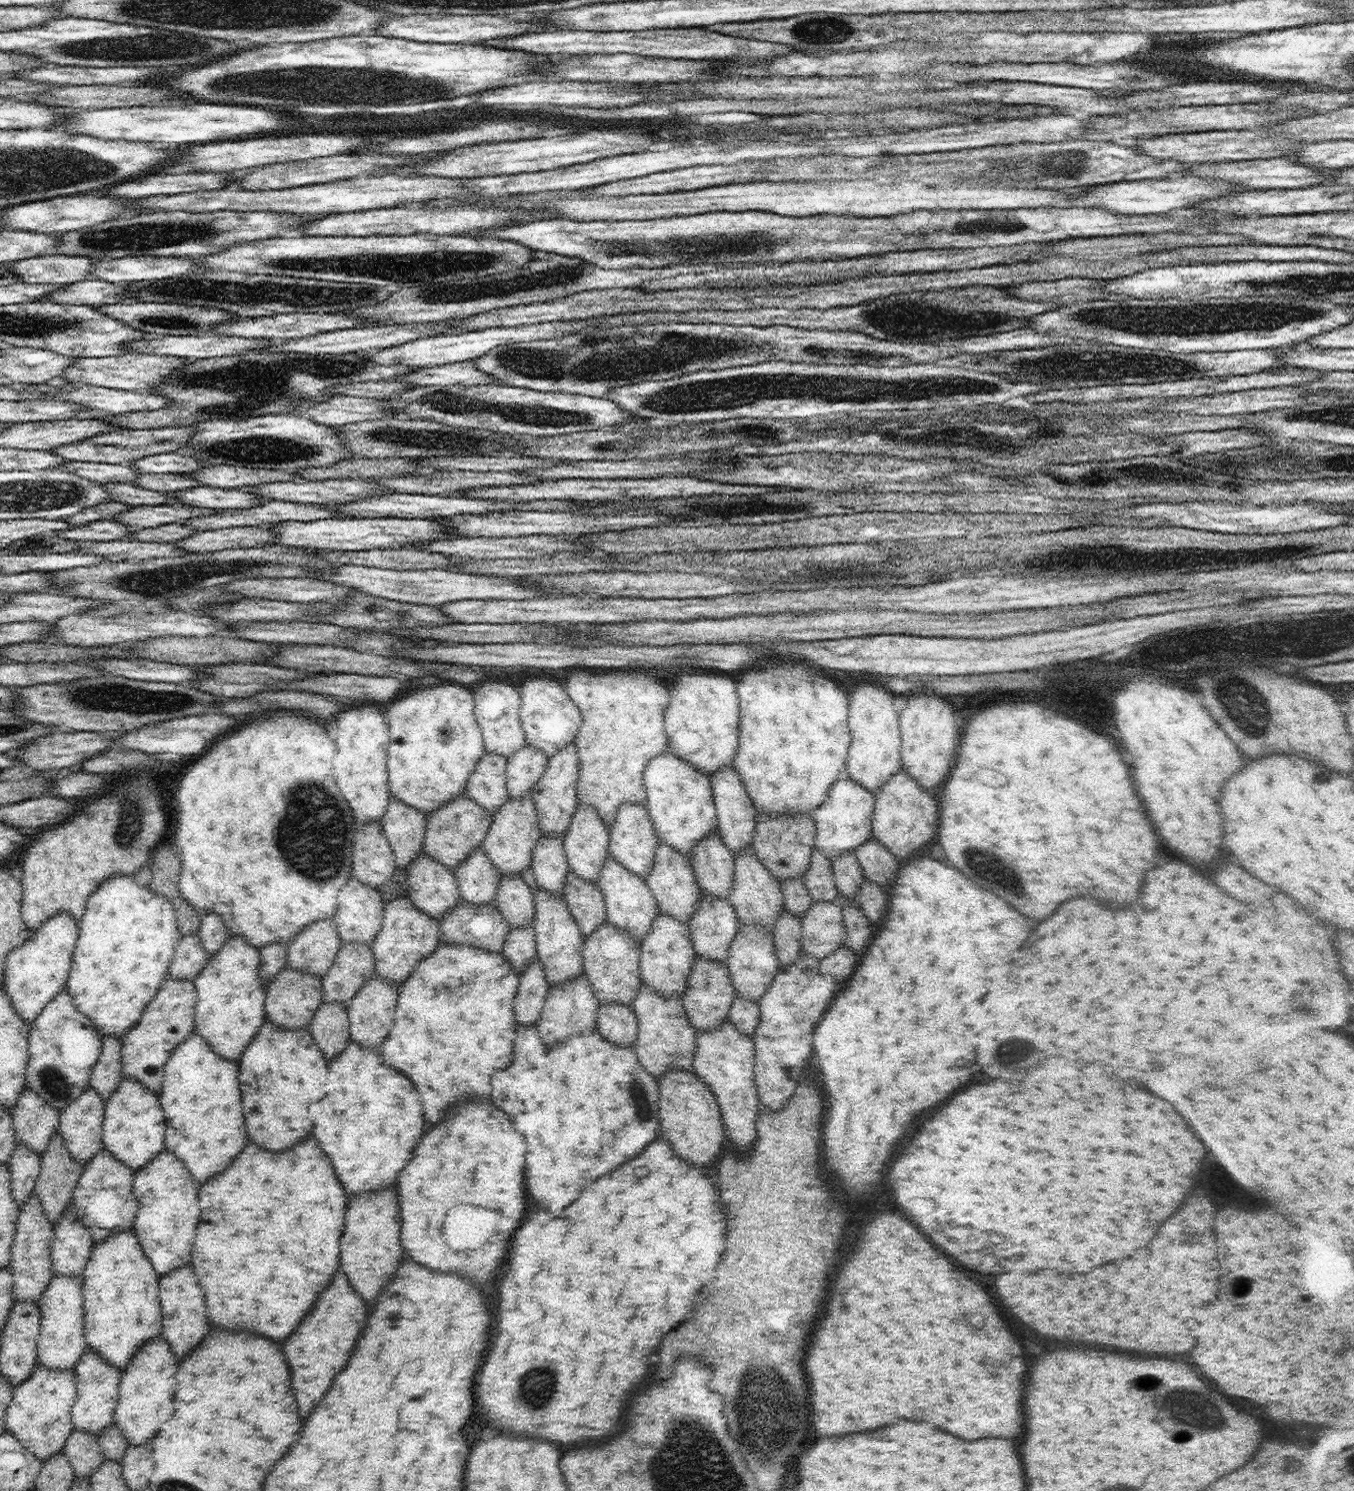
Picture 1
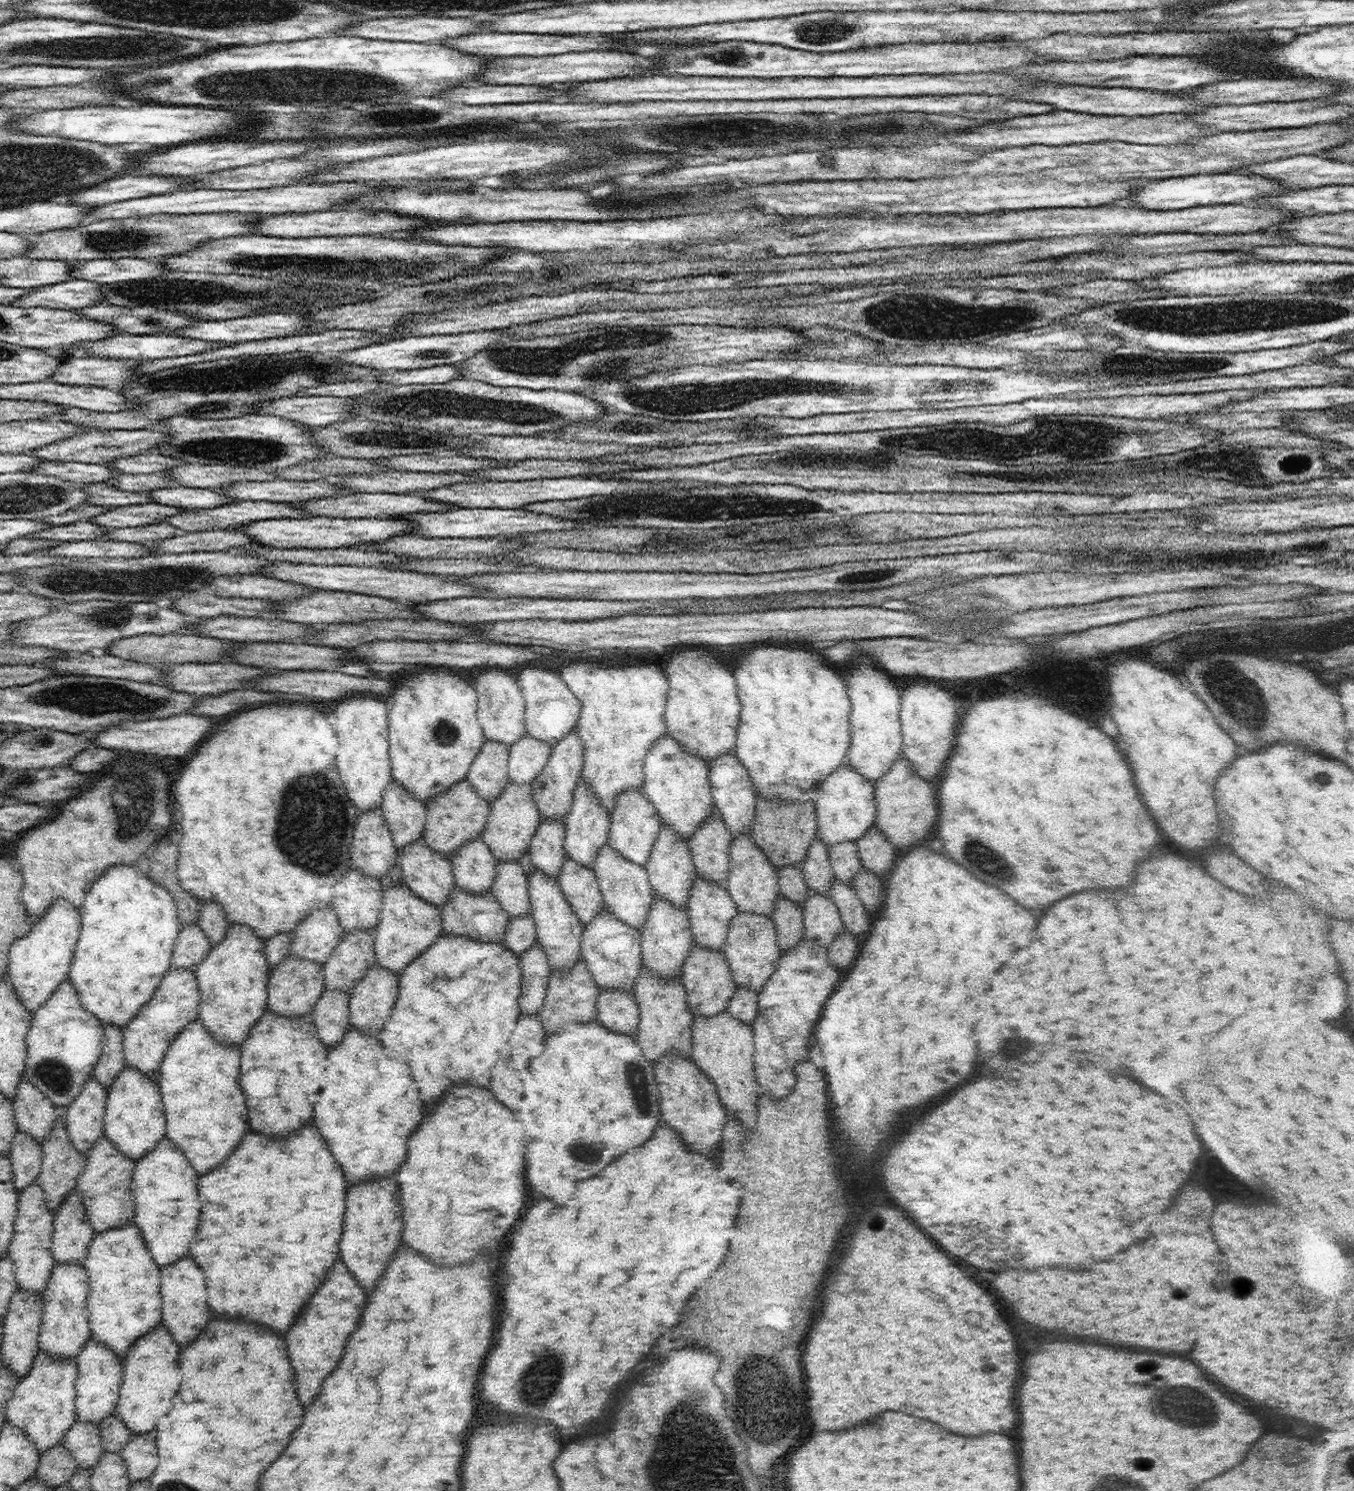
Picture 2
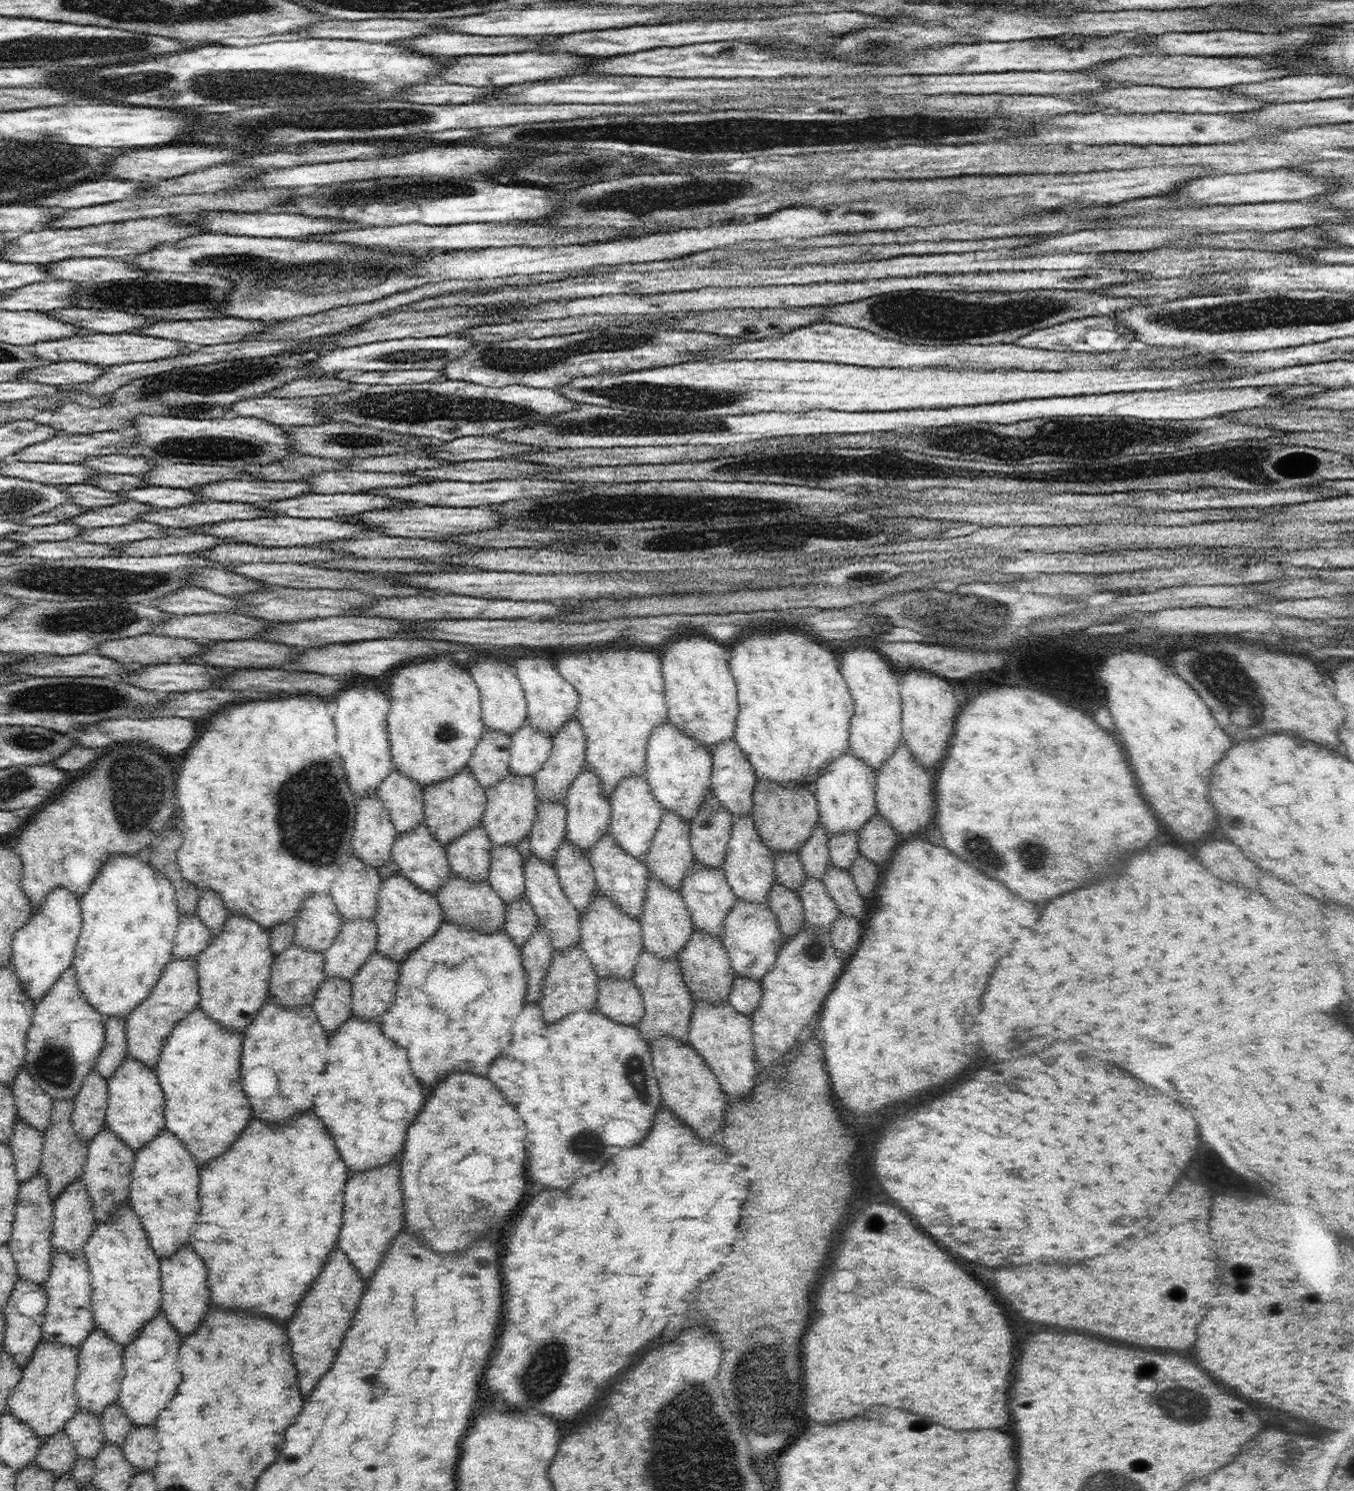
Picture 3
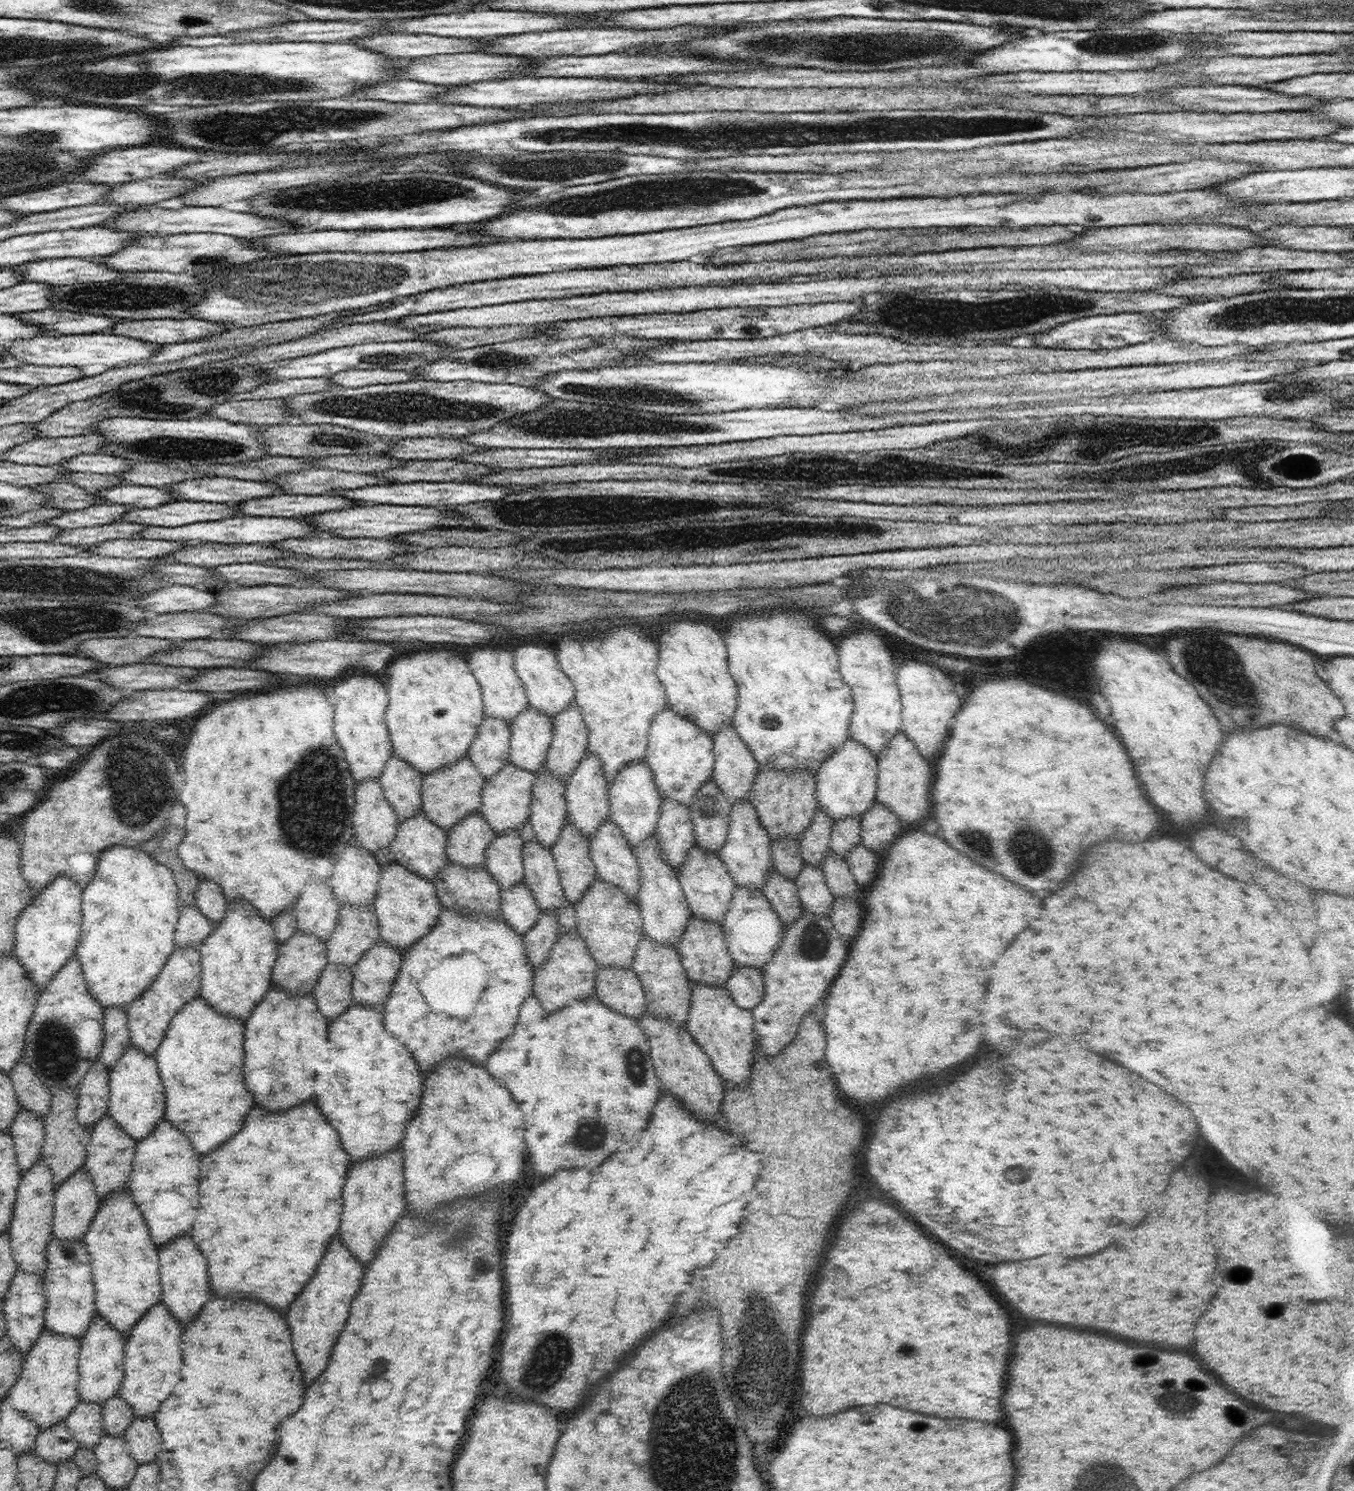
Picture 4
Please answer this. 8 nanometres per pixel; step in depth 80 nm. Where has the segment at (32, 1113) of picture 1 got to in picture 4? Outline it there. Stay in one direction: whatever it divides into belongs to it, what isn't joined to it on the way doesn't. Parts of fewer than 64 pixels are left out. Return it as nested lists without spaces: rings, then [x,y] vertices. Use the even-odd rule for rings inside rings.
[[[21,1059],[8,1075],[20,1108],[29,1110],[44,1120],[51,1105],[51,1088],[38,1078],[30,1064],[24,1059]]]

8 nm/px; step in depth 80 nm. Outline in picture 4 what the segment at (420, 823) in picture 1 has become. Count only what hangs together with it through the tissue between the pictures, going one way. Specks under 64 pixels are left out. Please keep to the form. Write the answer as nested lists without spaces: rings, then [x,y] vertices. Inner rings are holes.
[[[393,752],[379,776],[382,794],[397,814],[399,824],[422,811],[421,788],[424,775]]]

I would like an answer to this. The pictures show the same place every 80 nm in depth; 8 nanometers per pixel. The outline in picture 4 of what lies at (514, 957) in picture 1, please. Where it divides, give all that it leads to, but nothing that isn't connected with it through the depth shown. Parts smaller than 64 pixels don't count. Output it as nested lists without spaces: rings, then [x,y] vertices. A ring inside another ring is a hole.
[[[522,880],[512,889],[502,889],[500,898],[504,920],[522,936],[531,931],[538,922],[541,910],[528,885]]]

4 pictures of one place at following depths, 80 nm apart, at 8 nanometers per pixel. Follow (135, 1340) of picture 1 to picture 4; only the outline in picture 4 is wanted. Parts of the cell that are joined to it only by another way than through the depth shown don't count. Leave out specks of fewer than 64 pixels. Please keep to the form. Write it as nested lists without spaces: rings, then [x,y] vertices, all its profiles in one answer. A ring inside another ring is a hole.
[[[130,1186],[125,1189],[120,1189],[117,1193],[110,1193],[109,1197],[106,1197],[99,1206],[96,1216],[94,1216],[93,1221],[90,1223],[89,1229],[87,1230],[83,1241],[86,1243],[87,1251],[91,1256],[91,1273],[93,1274],[93,1281],[95,1284],[95,1307],[97,1308],[97,1314],[104,1316],[115,1329],[120,1332],[128,1334],[133,1329],[133,1326],[137,1324],[138,1320],[146,1314],[148,1308],[152,1308],[156,1302],[160,1302],[160,1272],[158,1272],[159,1264],[159,1254],[157,1251],[157,1246],[150,1236],[150,1231],[148,1225],[146,1224],[145,1218],[143,1217],[142,1211],[136,1202],[133,1201],[133,1196]]]

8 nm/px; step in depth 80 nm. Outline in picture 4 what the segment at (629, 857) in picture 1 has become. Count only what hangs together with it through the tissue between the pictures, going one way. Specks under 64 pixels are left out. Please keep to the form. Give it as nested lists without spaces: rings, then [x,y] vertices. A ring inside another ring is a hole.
[[[645,760],[630,761],[625,767],[622,767],[609,785],[609,818],[619,826],[632,848],[648,838],[657,828],[664,799],[658,794],[658,790],[651,768]]]

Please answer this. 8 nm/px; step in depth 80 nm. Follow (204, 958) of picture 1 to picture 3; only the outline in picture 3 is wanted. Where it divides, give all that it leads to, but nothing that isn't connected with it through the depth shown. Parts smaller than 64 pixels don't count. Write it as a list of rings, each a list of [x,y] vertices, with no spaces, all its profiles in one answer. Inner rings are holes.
[[[186,913],[180,917],[173,944],[174,959],[196,959],[211,943],[212,931],[197,913]]]

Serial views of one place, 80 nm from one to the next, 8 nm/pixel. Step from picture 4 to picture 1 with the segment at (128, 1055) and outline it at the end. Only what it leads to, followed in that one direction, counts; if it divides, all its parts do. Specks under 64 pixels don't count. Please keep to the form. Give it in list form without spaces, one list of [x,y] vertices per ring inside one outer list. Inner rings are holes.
[[[130,1077],[123,1078],[118,1088],[111,1094],[105,1103],[103,1118],[102,1143],[118,1160],[125,1162],[135,1171],[140,1170],[147,1162],[150,1162],[160,1150],[165,1148],[165,1114],[157,1094],[154,1094],[143,1082]]]

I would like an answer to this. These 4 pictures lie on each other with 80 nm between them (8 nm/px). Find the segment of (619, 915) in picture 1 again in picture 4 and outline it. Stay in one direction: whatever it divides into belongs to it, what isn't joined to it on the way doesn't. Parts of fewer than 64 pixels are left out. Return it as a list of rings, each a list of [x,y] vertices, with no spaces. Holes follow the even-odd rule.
[[[606,819],[590,838],[589,853],[597,878],[622,889],[631,901],[637,902],[640,867],[631,844],[612,819]]]

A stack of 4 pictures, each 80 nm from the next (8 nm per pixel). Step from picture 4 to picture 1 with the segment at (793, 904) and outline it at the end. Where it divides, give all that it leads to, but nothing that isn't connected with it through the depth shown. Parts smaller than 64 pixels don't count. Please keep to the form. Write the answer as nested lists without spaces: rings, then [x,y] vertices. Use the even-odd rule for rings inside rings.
[[[785,908],[780,911],[773,928],[773,941],[779,967],[789,967],[803,952],[801,930],[803,920]]]

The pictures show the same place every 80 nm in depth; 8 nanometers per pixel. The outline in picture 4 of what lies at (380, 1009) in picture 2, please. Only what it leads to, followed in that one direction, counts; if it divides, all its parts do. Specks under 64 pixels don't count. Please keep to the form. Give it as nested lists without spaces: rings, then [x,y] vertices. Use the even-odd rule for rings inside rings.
[[[379,938],[354,966],[353,1002],[358,1003],[358,1006],[384,1004],[388,1000],[402,962],[402,950],[380,941]]]

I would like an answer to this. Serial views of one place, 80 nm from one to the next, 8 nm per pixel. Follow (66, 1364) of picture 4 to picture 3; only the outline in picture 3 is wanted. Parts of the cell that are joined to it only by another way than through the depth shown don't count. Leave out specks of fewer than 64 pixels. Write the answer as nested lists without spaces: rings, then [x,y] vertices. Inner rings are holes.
[[[41,1339],[32,1358],[23,1368],[22,1378],[8,1398],[7,1410],[35,1430],[42,1444],[80,1410],[75,1394],[77,1381],[78,1347],[66,1346]]]

